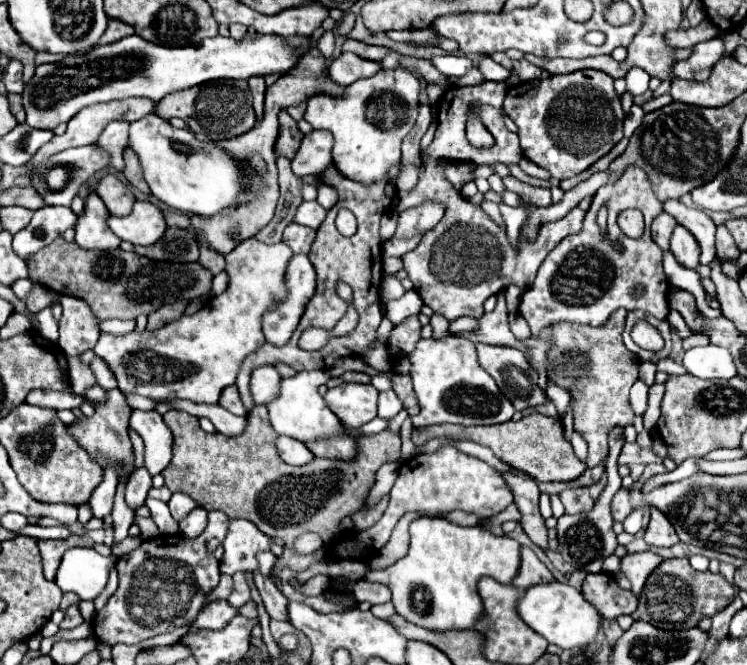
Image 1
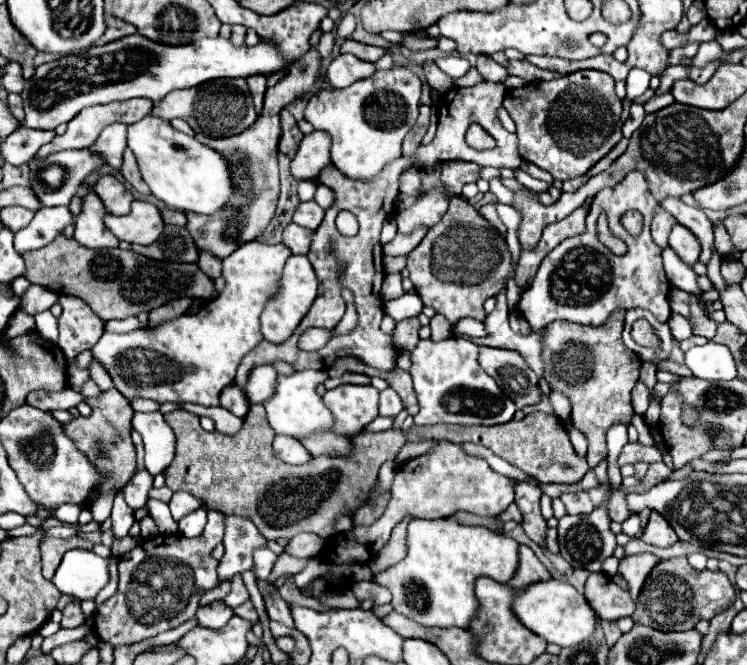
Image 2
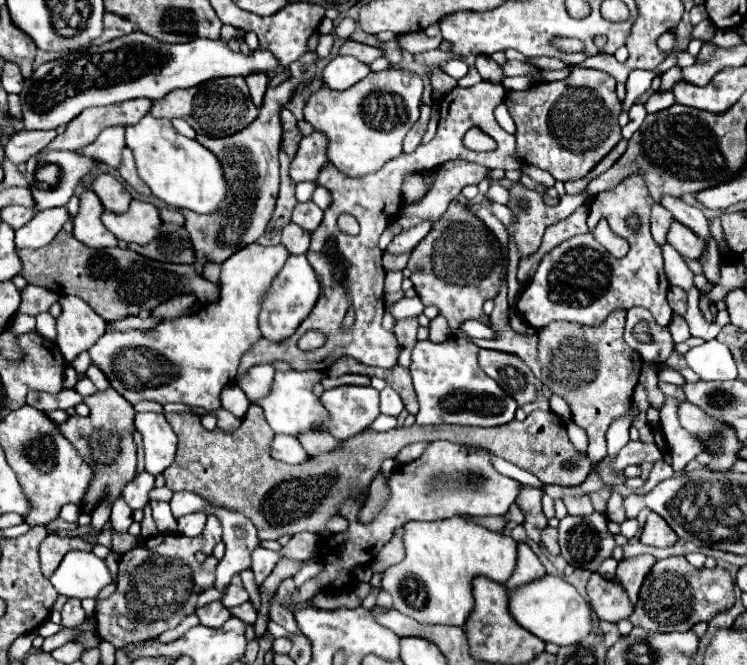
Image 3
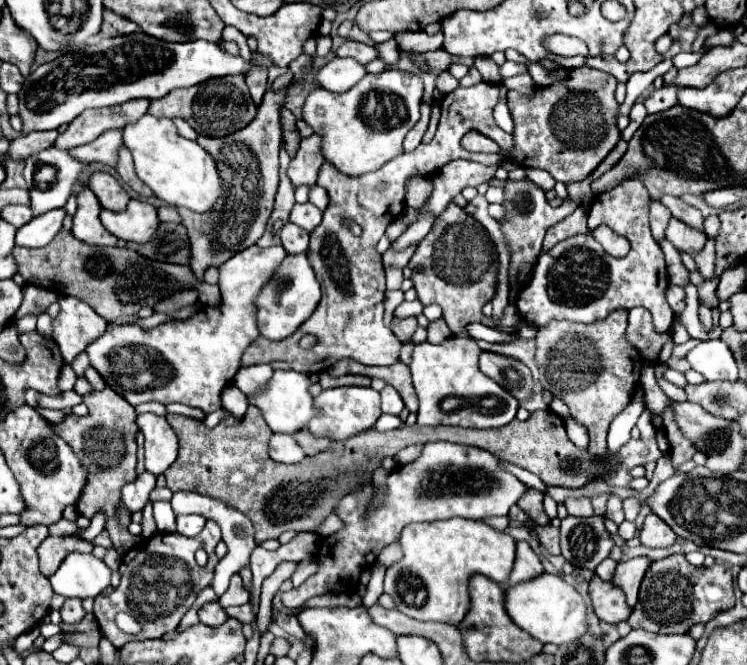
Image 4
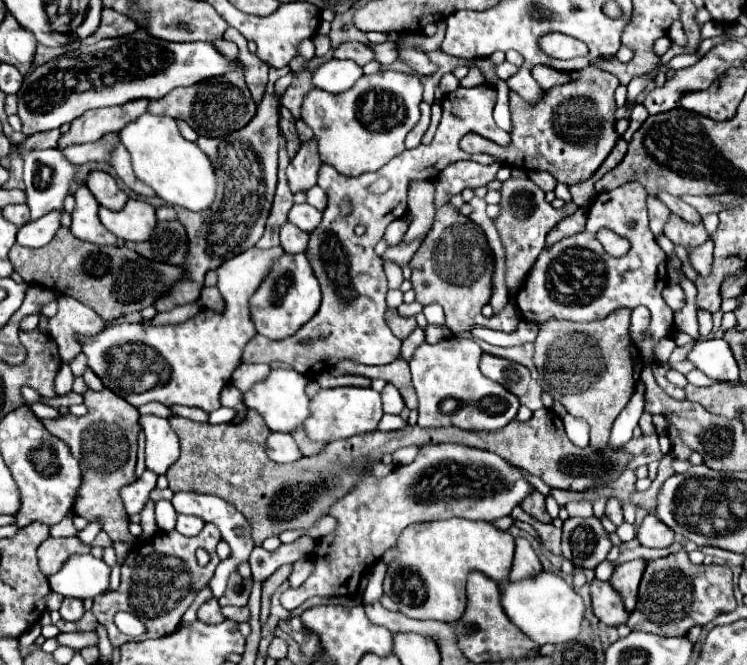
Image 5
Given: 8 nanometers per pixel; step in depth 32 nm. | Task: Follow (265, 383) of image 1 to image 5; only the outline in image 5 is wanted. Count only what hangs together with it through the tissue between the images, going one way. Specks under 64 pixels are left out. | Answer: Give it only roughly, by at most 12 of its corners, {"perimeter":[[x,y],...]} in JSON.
{"perimeter":[[240,364],[232,384],[242,392],[268,376],[268,364]]}

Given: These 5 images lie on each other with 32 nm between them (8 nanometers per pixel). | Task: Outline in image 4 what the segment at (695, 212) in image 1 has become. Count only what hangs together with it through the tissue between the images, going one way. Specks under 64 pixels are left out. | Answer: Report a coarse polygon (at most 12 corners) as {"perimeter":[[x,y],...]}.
{"perimeter":[[662,194],[660,202],[688,226],[704,228],[704,216],[684,200]]}

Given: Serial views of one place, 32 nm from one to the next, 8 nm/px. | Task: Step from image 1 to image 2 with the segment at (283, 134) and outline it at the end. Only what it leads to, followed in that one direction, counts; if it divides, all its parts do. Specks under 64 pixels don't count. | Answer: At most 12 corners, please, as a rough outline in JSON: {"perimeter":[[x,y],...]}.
{"perimeter":[[286,108],[280,112],[282,136],[278,150],[294,158],[304,138],[294,116]]}

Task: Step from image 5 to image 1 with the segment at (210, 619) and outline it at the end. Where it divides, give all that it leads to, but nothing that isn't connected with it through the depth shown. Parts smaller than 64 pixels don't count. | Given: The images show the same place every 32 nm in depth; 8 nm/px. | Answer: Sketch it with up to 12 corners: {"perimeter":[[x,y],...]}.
{"perimeter":[[226,600],[198,612],[190,632],[222,630],[234,616]]}

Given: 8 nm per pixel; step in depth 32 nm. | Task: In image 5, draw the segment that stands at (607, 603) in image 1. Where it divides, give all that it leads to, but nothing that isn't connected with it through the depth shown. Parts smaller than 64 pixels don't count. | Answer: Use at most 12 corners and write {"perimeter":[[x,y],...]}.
{"perimeter":[[592,580],[592,612],[602,624],[628,620],[620,594]]}

